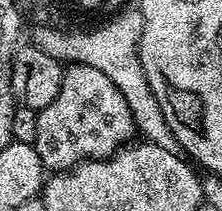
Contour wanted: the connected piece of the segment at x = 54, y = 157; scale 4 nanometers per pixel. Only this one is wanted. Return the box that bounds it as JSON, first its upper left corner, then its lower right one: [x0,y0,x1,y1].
[33,63,136,173]

